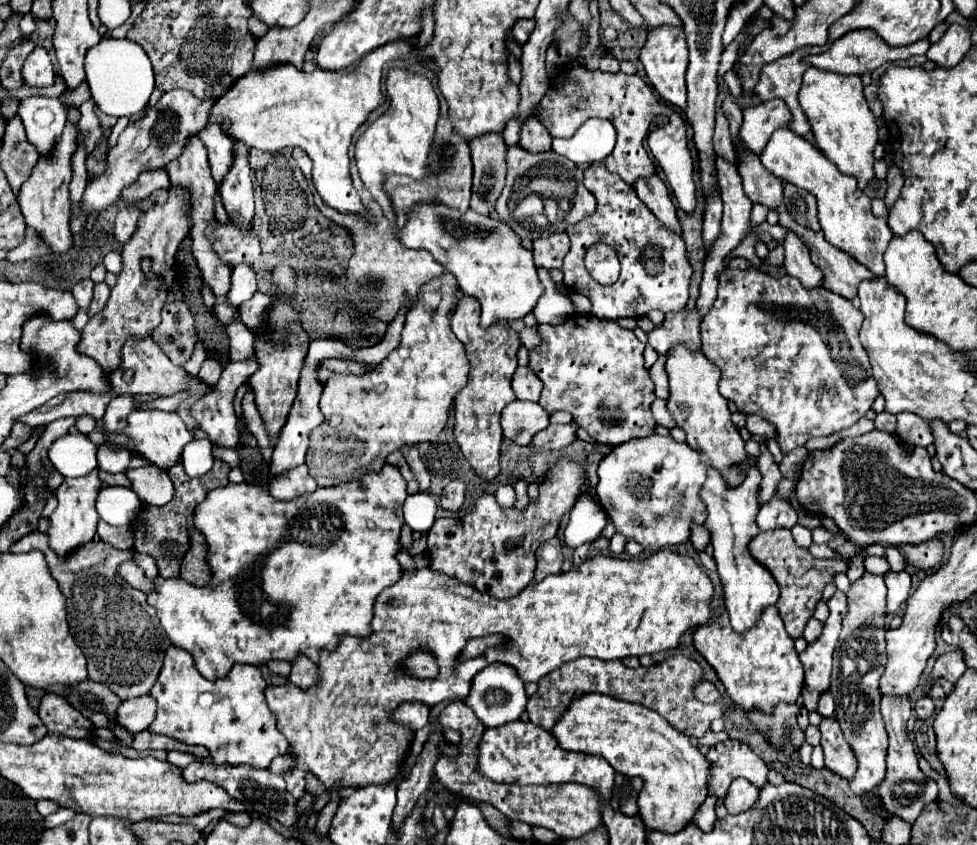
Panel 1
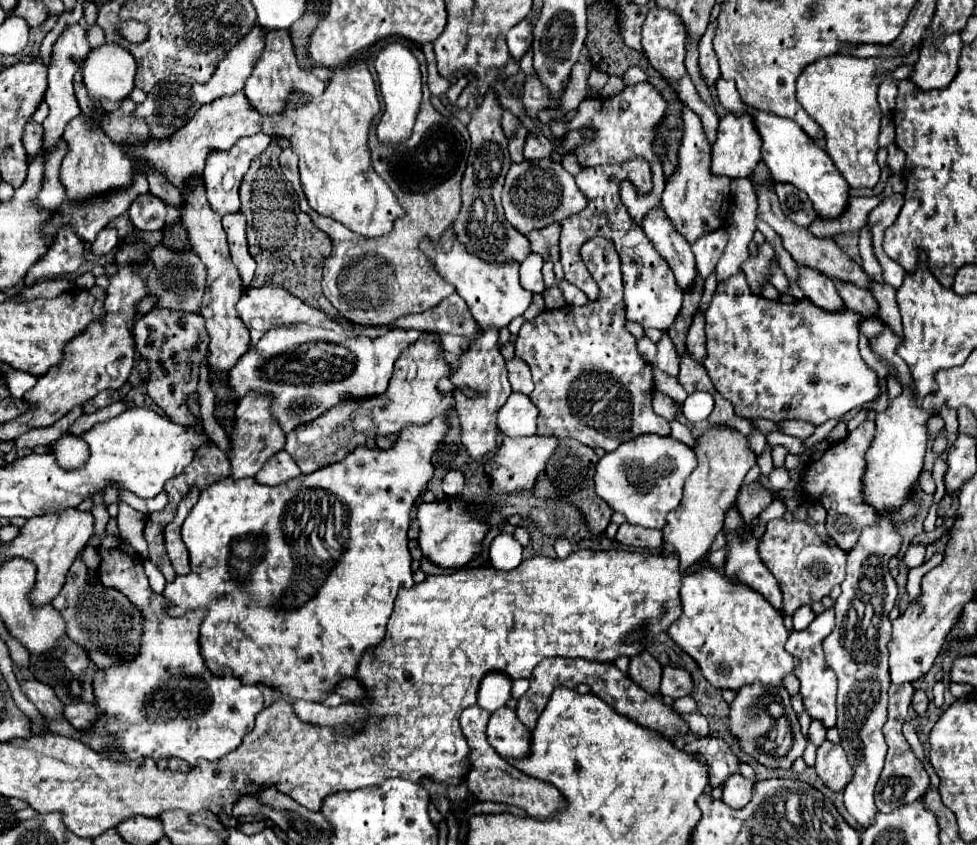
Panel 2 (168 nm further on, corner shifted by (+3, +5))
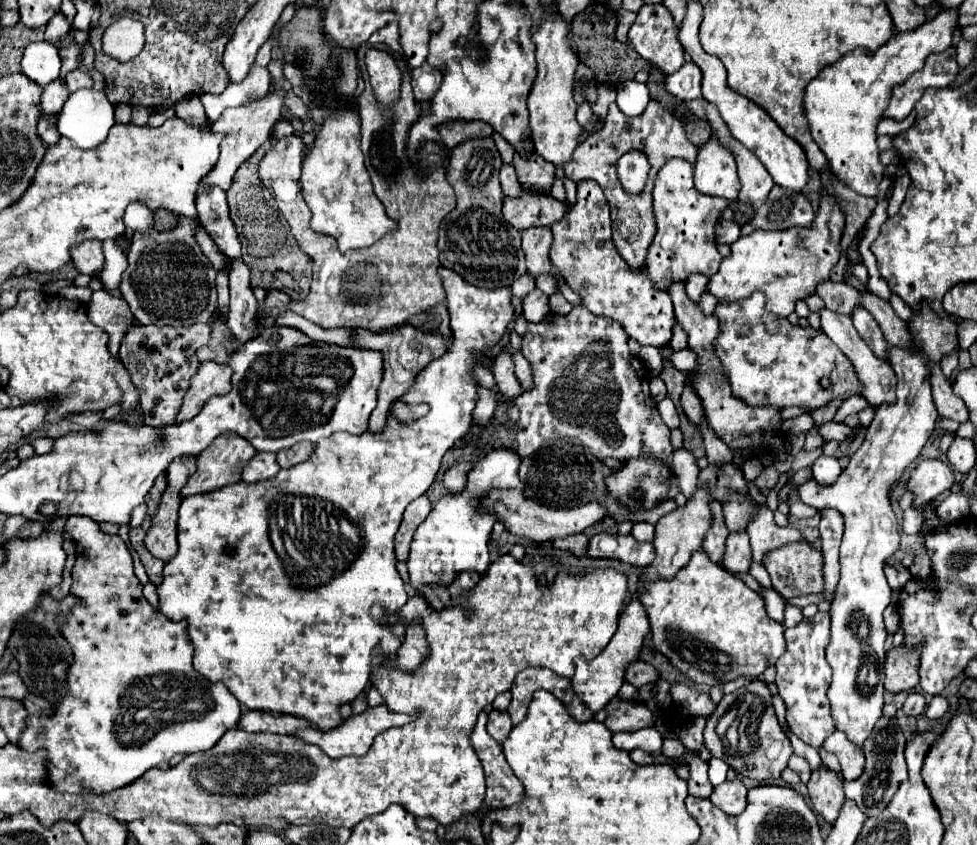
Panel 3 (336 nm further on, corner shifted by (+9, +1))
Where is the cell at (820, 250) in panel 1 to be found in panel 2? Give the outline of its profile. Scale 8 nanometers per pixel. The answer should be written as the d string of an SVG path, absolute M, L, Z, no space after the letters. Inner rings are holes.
M837 286L841 298L845 300L845 306L849 306L849 310L853 310L855 314L859 314L861 318L867 318L867 312L877 312L879 304L873 298L873 294L865 292L865 290L857 290L857 286Z

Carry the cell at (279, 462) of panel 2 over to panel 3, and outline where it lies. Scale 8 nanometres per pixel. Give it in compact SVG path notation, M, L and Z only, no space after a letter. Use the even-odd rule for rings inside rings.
M257 452L255 458L249 460L249 464L243 470L243 482L261 482L275 478L275 472L279 472L277 456L273 452Z

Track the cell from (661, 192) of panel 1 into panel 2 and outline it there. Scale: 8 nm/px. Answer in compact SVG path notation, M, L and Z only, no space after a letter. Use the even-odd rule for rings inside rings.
M653 208L643 222L643 232L653 244L653 248L659 252L659 256L669 264L669 268L675 274L677 286L687 292L693 288L697 270L693 262L691 246L669 226L669 220L665 214L661 214L661 208Z

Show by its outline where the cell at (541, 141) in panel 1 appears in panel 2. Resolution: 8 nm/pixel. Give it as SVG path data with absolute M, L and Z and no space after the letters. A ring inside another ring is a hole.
M527 136L525 140L525 160L543 160L551 158L553 144L545 136Z

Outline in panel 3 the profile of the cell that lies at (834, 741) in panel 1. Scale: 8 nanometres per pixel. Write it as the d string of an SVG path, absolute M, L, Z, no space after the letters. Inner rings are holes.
M819 766L811 772L811 778L807 782L811 806L815 814L823 816L827 822L835 822L843 806L843 780L843 774L833 772L827 766Z

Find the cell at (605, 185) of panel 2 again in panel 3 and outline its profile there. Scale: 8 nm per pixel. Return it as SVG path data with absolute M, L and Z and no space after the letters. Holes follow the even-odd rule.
M583 180L577 184L577 202L563 220L551 226L551 232L551 264L559 268L567 286L581 298L581 304L591 310L591 314L617 320L629 338L635 338L639 344L665 346L671 340L675 324L673 302L667 292L651 286L645 268L633 270L621 260L611 238L609 206L603 190L595 182Z

